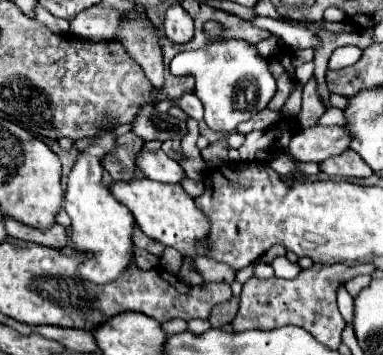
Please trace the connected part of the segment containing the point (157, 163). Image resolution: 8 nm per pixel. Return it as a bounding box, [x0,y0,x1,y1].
[136,150,186,184]

